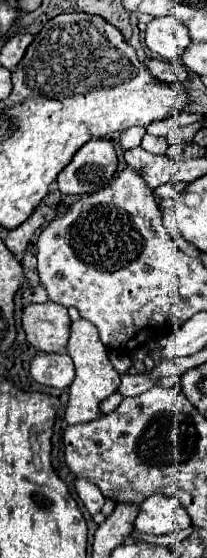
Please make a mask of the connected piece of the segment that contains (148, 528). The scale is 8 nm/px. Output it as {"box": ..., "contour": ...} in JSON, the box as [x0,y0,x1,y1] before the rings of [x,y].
{"box":[134,494,190,534],"contour":[[[154,494],[140,504],[134,526],[146,534],[168,534],[190,528],[190,516],[176,498]]]}

